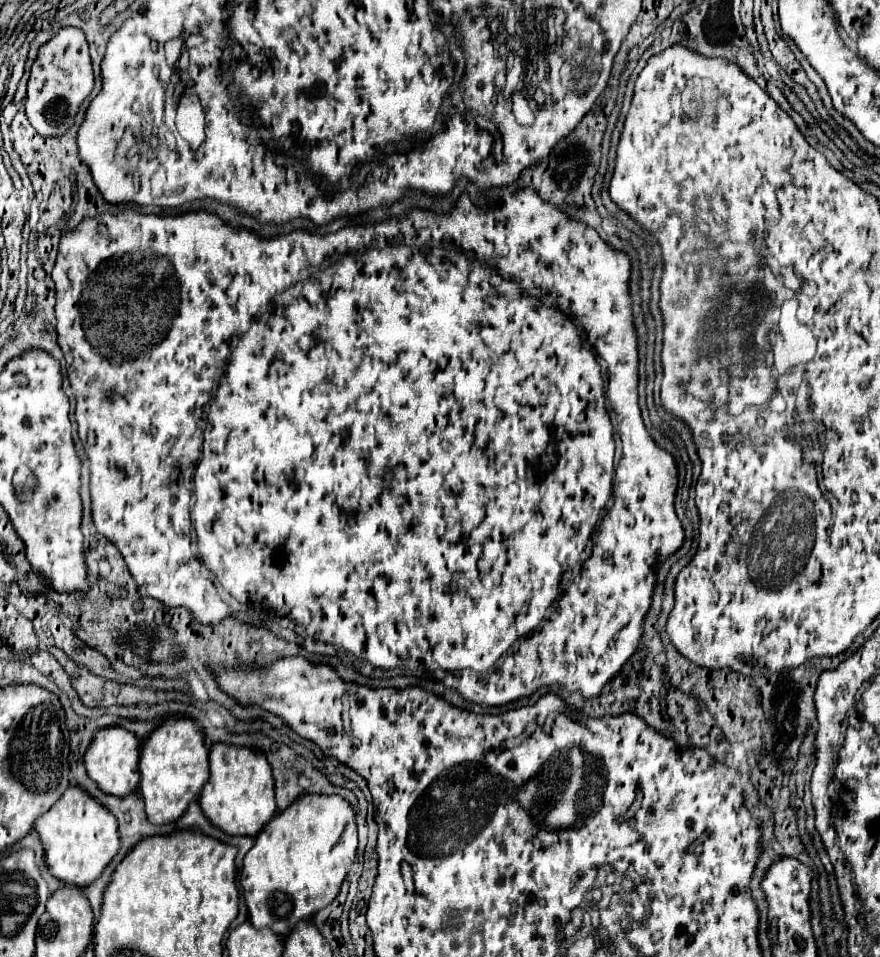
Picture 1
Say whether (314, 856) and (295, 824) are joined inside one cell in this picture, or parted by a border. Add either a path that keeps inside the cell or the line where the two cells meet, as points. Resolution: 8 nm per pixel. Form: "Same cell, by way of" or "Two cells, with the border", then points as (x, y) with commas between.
Same cell, by way of (304, 841)

